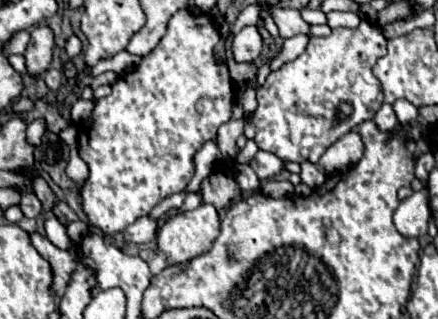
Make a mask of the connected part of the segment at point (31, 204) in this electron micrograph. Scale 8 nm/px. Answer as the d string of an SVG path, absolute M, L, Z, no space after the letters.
M23 194L19 206L21 206L21 212L23 212L25 218L29 218L29 216L39 216L39 212L43 210L43 208L41 208L41 202L37 200L35 194Z

